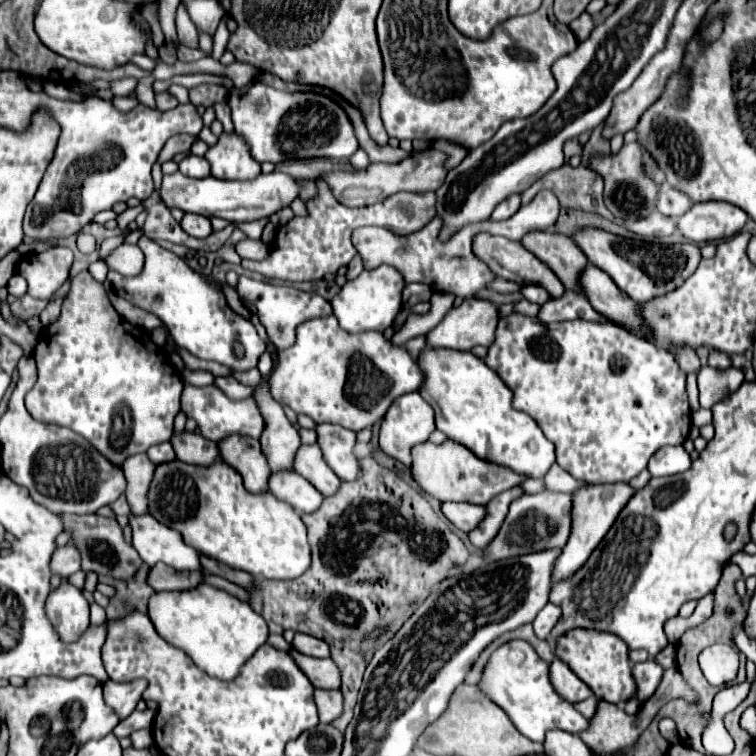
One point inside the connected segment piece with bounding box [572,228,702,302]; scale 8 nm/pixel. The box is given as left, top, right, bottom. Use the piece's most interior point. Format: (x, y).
(644, 270)

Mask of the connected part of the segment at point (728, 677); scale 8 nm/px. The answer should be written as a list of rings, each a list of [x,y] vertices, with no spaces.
[[[712,645],[700,654],[700,668],[712,686],[733,681],[739,668],[739,651],[733,645]]]

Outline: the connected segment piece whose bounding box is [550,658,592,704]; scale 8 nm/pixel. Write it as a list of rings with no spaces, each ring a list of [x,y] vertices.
[[[558,658],[550,664],[550,684],[568,702],[582,702],[592,696],[592,690]]]

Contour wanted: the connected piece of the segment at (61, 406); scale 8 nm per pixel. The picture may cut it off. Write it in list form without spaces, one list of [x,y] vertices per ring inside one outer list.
[[[82,270],[80,274],[76,274],[72,278],[72,288],[64,300],[64,306],[62,306],[62,314],[60,318],[46,326],[40,336],[38,336],[38,344],[34,348],[34,360],[38,364],[38,382],[34,384],[34,390],[30,390],[26,394],[26,408],[28,412],[36,418],[36,420],[42,420],[42,422],[48,422],[48,424],[60,424],[60,426],[66,426],[78,434],[82,434],[96,450],[100,450],[110,462],[114,462],[116,466],[122,466],[122,462],[132,456],[132,454],[138,454],[138,452],[146,452],[148,446],[152,444],[160,444],[160,442],[168,442],[172,432],[174,432],[174,416],[180,412],[180,394],[182,394],[182,388],[184,388],[184,382],[182,378],[178,376],[178,370],[172,366],[166,350],[162,350],[160,346],[156,346],[152,340],[150,340],[150,332],[144,330],[144,328],[138,328],[138,326],[132,326],[130,322],[126,322],[110,304],[108,296],[106,296],[106,290],[102,286],[102,282],[96,282],[88,270]]]

